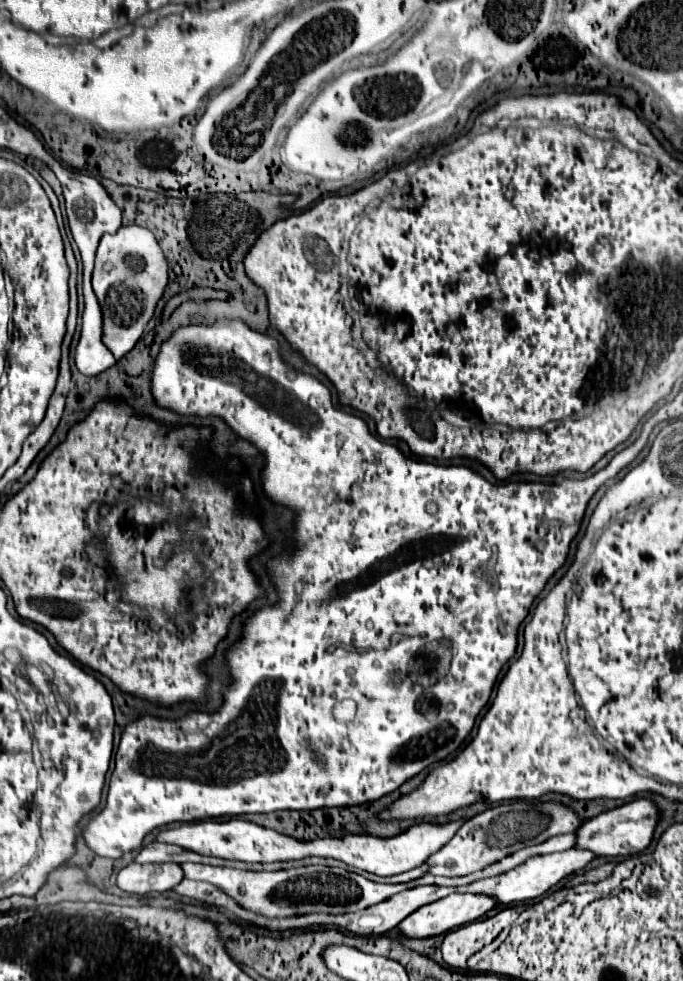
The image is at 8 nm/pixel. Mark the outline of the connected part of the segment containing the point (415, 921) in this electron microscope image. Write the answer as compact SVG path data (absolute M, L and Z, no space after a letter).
M452 893L440 901L420 907L416 913L408 915L400 925L400 933L410 939L426 939L448 933L454 927L472 923L490 911L496 903L490 897L460 895Z

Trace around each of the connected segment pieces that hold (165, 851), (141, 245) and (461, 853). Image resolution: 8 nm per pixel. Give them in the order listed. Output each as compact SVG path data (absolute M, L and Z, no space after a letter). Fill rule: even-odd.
M148 845L144 847L136 859L136 863L202 863L202 865L218 865L218 867L232 867L232 869L244 869L244 871L282 871L282 869L294 869L298 865L290 863L268 863L268 867L250 867L248 863L240 861L220 861L214 857L200 857L198 853L188 853L186 849L176 849L174 845Z
M138 225L122 227L114 235L102 235L96 251L92 283L102 309L102 343L110 349L114 359L120 361L142 337L168 283L168 265L154 235Z
M514 801L514 803L504 803L498 807L490 807L484 813L468 819L456 835L434 855L430 855L420 867L386 877L386 883L406 883L412 879L418 879L426 873L432 875L444 875L444 877L464 877L474 871L480 871L524 847L530 845L540 845L548 841L550 837L562 835L562 833L572 833L576 827L580 827L580 817L570 811L568 807L560 803L542 803L542 801Z

